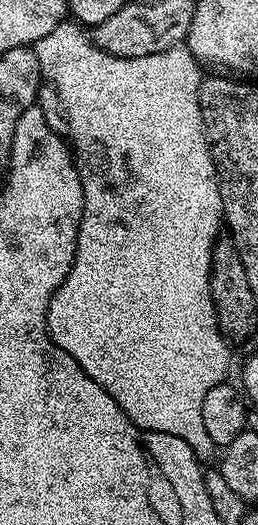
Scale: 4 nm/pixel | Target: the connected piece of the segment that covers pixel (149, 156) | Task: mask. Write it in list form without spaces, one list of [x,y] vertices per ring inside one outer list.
[[[63,22],[56,26],[44,38],[32,45],[36,58],[40,62],[42,79],[51,88],[58,91],[62,103],[64,124],[70,127],[68,140],[72,145],[74,165],[80,178],[80,186],[84,194],[82,217],[78,223],[78,241],[76,254],[70,272],[64,282],[52,294],[50,305],[46,311],[46,329],[50,331],[50,341],[64,354],[76,358],[80,370],[106,391],[124,410],[124,414],[133,424],[144,432],[163,432],[176,438],[184,438],[188,446],[196,454],[200,462],[207,462],[214,456],[216,445],[212,442],[208,430],[204,426],[202,407],[204,394],[212,390],[212,386],[223,383],[227,379],[226,371],[230,368],[230,348],[223,336],[214,299],[210,293],[210,263],[214,243],[219,240],[224,228],[222,215],[222,195],[218,189],[218,171],[210,153],[210,143],[206,141],[206,129],[202,127],[202,111],[198,101],[198,91],[204,79],[203,69],[199,61],[184,46],[169,48],[160,54],[148,54],[144,58],[120,58],[100,50],[94,44],[91,33],[77,22]]]

